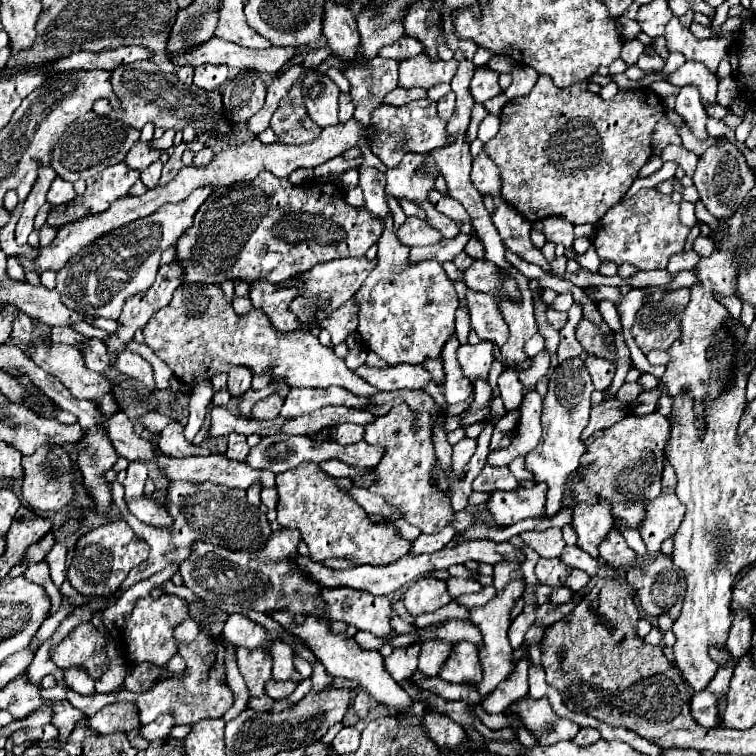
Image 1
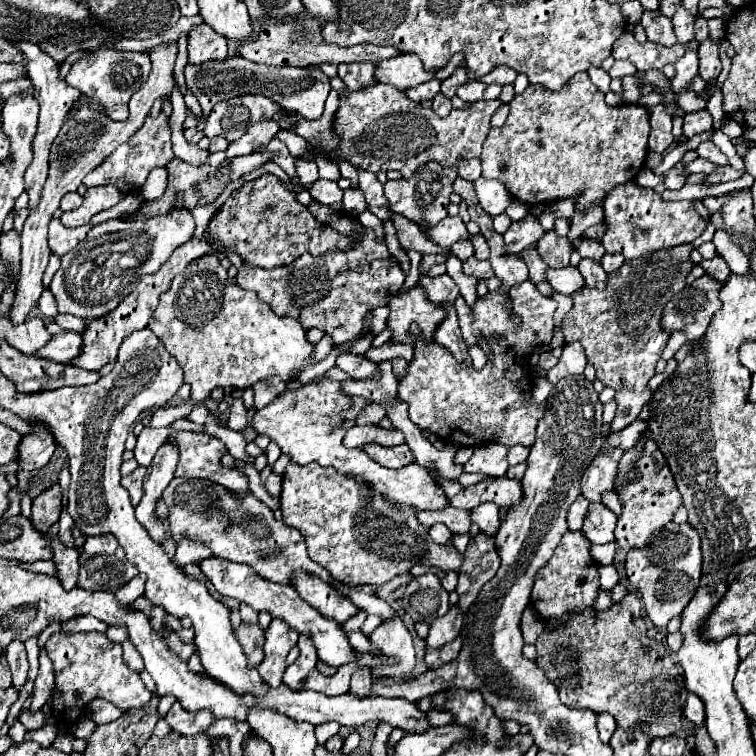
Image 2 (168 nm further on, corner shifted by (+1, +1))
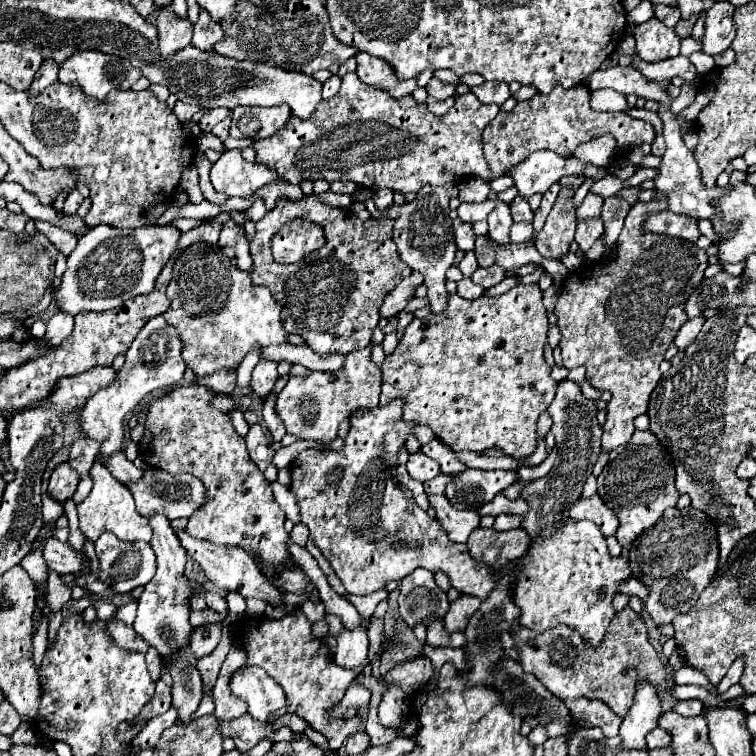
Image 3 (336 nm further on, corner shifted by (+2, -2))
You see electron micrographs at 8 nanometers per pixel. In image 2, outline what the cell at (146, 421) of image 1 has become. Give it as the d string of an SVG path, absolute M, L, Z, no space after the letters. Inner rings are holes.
M204 403L196 404L193 411L187 416L187 419L197 425L203 425L210 410Z

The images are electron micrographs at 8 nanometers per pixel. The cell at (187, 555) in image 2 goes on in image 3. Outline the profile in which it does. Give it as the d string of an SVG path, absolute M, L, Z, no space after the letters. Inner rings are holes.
M185 385L159 397L147 413L145 433L139 441L141 457L151 467L167 469L169 473L191 473L203 481L205 503L189 519L189 535L215 545L237 545L247 553L257 553L267 565L275 565L277 581L285 591L313 591L311 599L319 601L315 585L289 557L285 545L289 535L283 529L285 511L277 505L265 475L251 461L245 439L233 429L229 413L211 407L215 395L211 387Z

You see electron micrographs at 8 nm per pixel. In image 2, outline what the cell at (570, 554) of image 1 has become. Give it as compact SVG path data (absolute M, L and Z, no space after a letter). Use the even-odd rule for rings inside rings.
M598 566L598 578L600 578L600 588L610 590L618 582L618 572L614 566Z

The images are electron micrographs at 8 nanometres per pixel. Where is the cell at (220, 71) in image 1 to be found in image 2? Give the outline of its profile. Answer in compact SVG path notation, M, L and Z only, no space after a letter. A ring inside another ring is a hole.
M196 26L188 34L188 64L200 66L202 62L226 58L226 38L214 34L210 26Z

